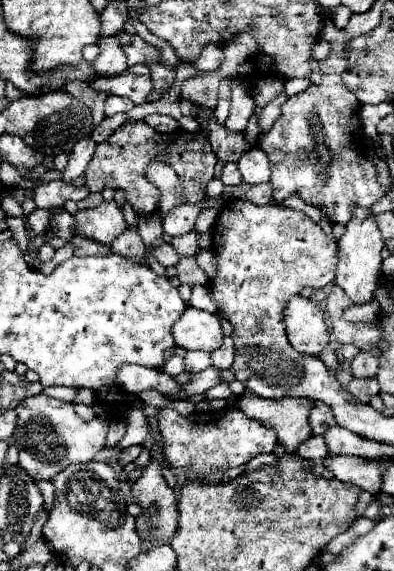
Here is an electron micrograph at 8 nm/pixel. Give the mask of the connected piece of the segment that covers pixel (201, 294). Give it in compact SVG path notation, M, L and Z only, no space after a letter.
M194 285L192 287L192 299L188 303L190 307L196 307L196 309L204 309L204 311L210 311L210 313L218 313L212 297L210 297L210 291L202 285Z

